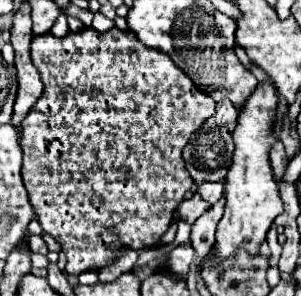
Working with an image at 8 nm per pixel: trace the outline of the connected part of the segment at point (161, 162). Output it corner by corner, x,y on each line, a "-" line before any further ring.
116,26
108,32
98,32
94,28
82,28
80,32
70,32
64,38
56,38
50,32
46,32
46,34
32,38
30,52
32,52
32,62
34,62
36,70
40,72
44,90
42,90
36,106
32,106
30,114
26,114
26,118
22,120
22,130
20,130
20,146
24,150
22,180
28,190
28,198
30,198
30,204
36,212
40,226
44,228
44,232
48,232
56,238
56,242
62,246
62,252
68,258
66,272
78,276
80,272
90,270
90,268
100,270
102,266
112,264
116,260
116,250
120,246
130,246
134,250
140,250
140,248
150,248
150,246
158,244
158,240
164,236
164,232
170,226
174,210
182,204
182,200
186,198
190,184
192,184
192,178
186,170
186,162
182,158
182,150
188,144
190,136
202,126
202,122
214,114
216,102
212,100
212,96
202,94
202,90
198,90
198,86
194,86
194,82
170,60
168,54
162,54
154,48
146,48
134,32
130,32
130,30
122,32

